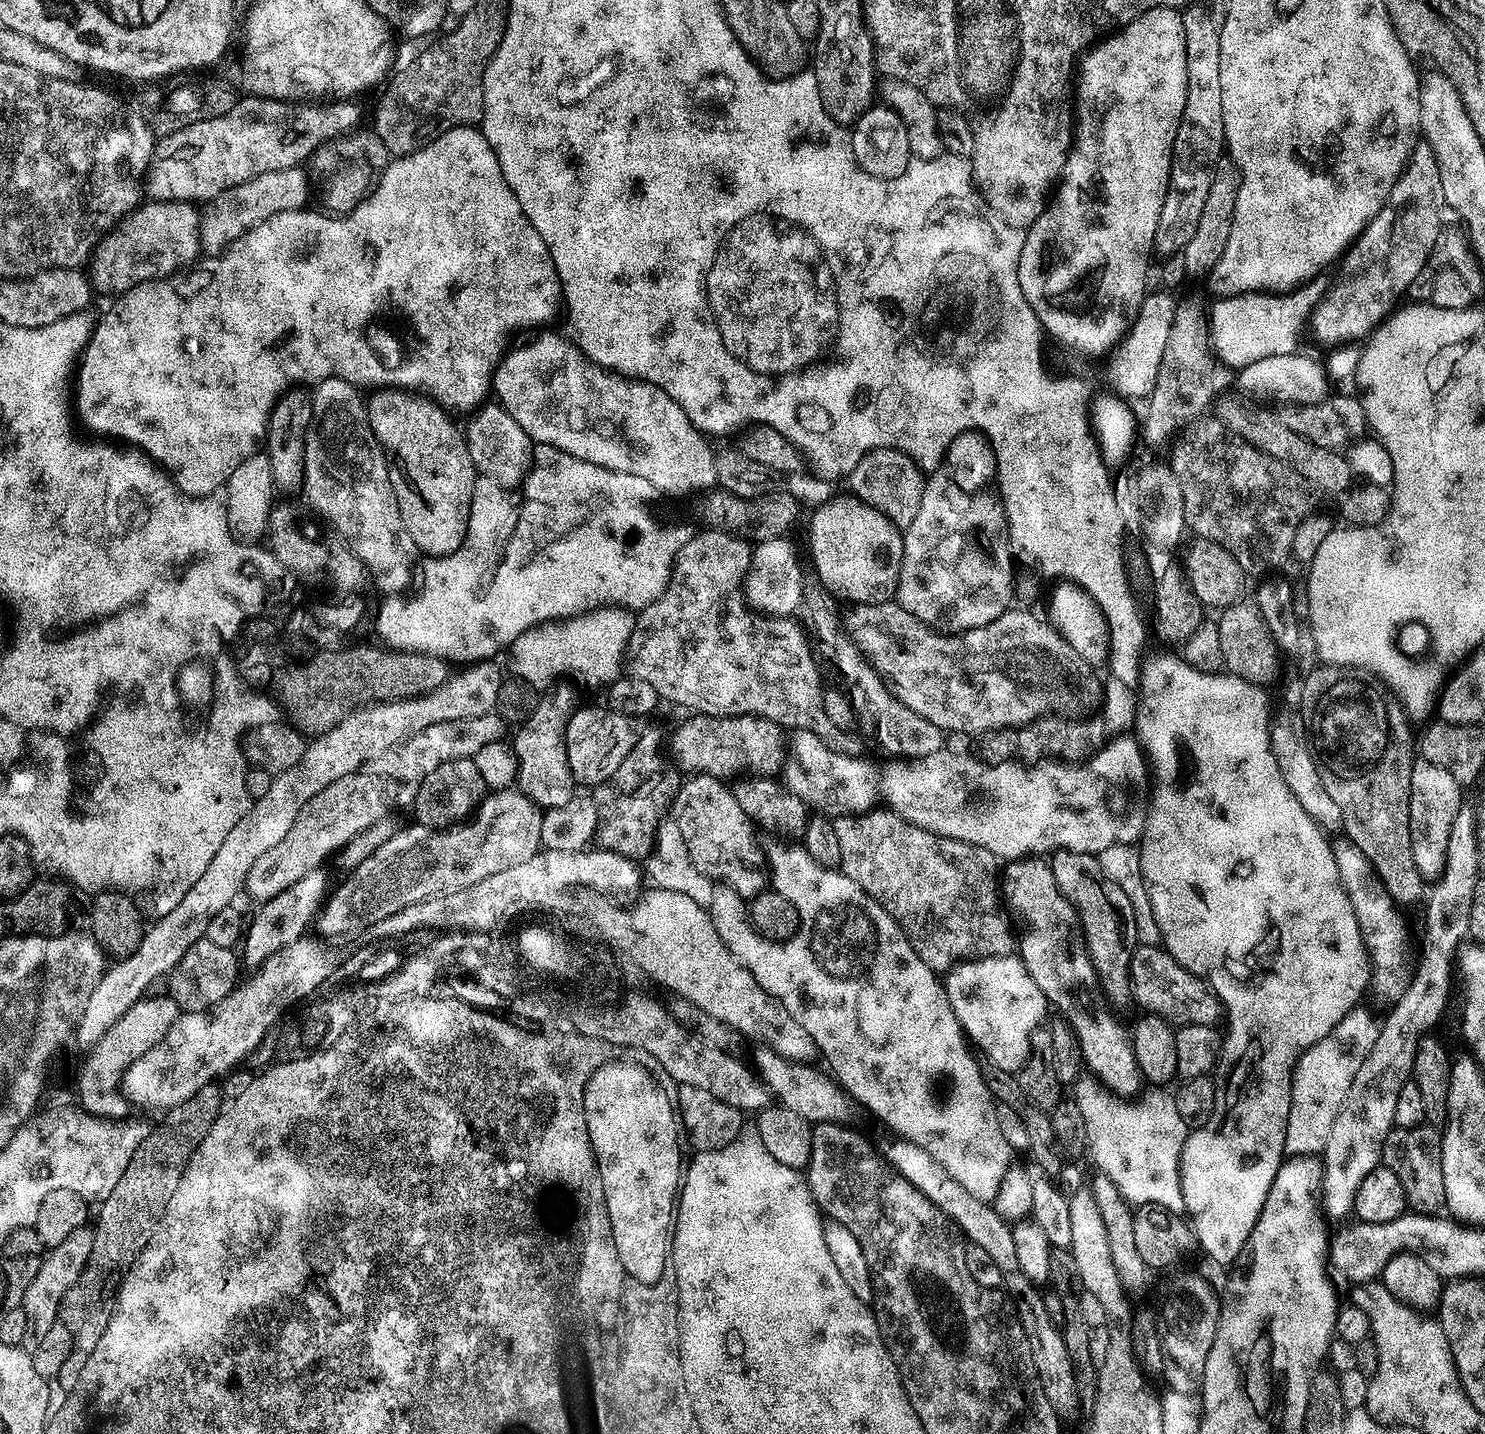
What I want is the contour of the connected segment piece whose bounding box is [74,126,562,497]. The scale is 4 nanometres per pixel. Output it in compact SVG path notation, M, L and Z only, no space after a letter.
M479 127L455 128L410 156L395 157L372 195L359 204L351 216L337 218L323 211L312 211L283 212L253 228L240 245L227 253L228 257L225 255L219 261L220 269L209 278L208 285L198 289L193 296L183 296L172 288L166 288L168 286L162 282L129 288L88 337L88 345L84 347L74 376L75 415L76 412L80 415L81 422L90 431L117 436L128 443L125 445L143 453L149 461L160 463L172 475L171 483L185 497L208 496L220 487L223 489L239 472L240 466L253 459L259 448L261 451L268 438L270 414L280 397L293 386L315 386L330 378L356 385L359 380L366 380L366 372L434 372L434 378L456 378L456 414L460 414L462 384L470 384L474 390L492 392L492 376L509 347L508 336L523 328L539 329L547 325L544 324L547 320L555 318L556 311L561 311L560 279L550 258L550 250L546 250L542 234L538 234L530 218L526 218L522 202L518 202L506 178L502 178L502 166L496 152Z

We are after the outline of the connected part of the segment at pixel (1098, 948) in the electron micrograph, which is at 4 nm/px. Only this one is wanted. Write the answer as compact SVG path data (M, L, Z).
M1054 852L1050 863L1054 880L1064 897L1071 901L1080 913L1080 923L1084 926L1084 941L1096 965L1097 975L1102 979L1105 993L1110 992L1115 1004L1132 1000L1132 955L1136 953L1136 923L1134 906L1130 906L1128 891L1123 884L1114 882L1100 865L1099 859L1090 852Z

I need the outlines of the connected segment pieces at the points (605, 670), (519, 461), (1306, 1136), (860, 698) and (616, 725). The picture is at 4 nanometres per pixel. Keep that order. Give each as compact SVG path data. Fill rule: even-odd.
M628 612L589 613L557 623L548 630L553 632L548 632L545 636L532 634L522 638L510 652L512 668L517 672L513 673L528 687L537 690L550 687L555 680L560 680L563 676L573 676L592 688L598 687L599 684L611 686L621 678L625 671L623 668L626 668L626 657L633 639L631 616L633 615Z
M485 402L471 413L466 435L468 437L468 449L470 458L474 462L477 473L485 481L497 484L505 490L519 489L528 476L528 470L532 467L532 453L534 441L528 437L526 430L510 418L505 408L496 402Z
M1358 1006L1322 1042L1304 1052L1296 1066L1290 1118L1286 1122L1284 1150L1289 1157L1316 1156L1323 1153L1326 1138L1330 1138L1330 1126L1334 1126L1334 1118L1338 1118L1338 1110L1342 1110L1346 1094L1350 1094L1350 1084L1354 1082L1358 1068L1362 1066L1362 1062L1366 1062L1370 1050L1374 1050L1381 1025L1381 1021L1376 1021L1364 1006Z
M827 599L824 600L818 601L808 616L809 622L812 623L811 631L814 633L819 655L821 657L824 655L828 659L829 666L836 668L836 676L841 680L837 681L852 699L857 717L863 723L865 720L872 727L877 742L892 756L904 756L900 758L905 761L922 761L925 757L941 751L945 747L945 732L938 726L934 726L934 722L928 722L926 718L922 718L922 714L916 714L914 710L910 710L910 706L906 706L906 702L896 696L888 681L868 663L865 656L858 650L858 646L841 627L842 616L841 613L836 613L837 605Z
M584 708L575 709L571 720L567 724L566 742L567 764L570 766L573 781L577 784L585 784L592 788L603 786L612 779L614 770L626 762L626 754L634 750L638 739L637 726L628 717L617 714L615 711L602 712Z

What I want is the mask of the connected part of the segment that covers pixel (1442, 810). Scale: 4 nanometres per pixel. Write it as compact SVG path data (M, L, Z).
M1423 758L1413 763L1410 774L1410 846L1414 846L1414 862L1418 862L1418 870L1425 881L1435 881L1444 872L1450 834L1457 827L1456 819L1460 816L1460 792L1462 785L1447 770L1442 770L1442 766L1434 766L1434 762Z

